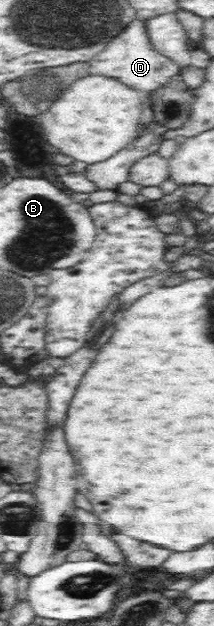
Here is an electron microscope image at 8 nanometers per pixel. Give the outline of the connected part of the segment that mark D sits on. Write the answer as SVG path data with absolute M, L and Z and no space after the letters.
M139 18L131 21L131 25L127 25L127 29L123 29L123 33L119 33L119 37L109 41L107 47L89 61L89 67L91 67L89 71L93 71L93 75L115 79L129 89L141 93L145 91L144 95L159 89L161 85L165 85L169 78L179 74L181 69L172 59L152 48L144 22Z

